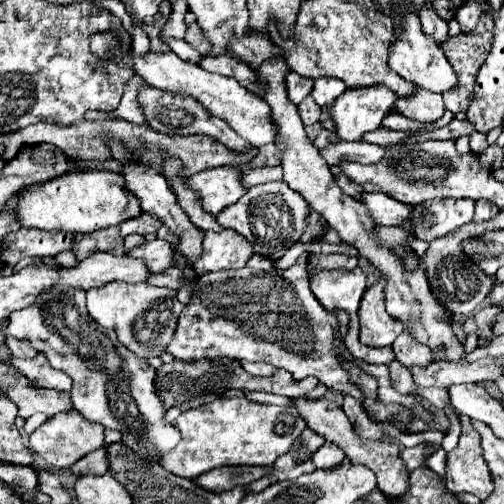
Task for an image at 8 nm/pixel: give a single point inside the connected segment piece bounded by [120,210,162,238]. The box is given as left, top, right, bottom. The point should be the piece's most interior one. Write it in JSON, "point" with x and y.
{"point":[147,222]}

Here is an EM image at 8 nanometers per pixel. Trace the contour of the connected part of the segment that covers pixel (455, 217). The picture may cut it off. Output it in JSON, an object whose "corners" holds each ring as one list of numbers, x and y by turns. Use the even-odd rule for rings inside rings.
{"corners":[[436,198,432,202,422,202,414,206,412,226,418,240,440,238,474,218,474,200,452,200]]}

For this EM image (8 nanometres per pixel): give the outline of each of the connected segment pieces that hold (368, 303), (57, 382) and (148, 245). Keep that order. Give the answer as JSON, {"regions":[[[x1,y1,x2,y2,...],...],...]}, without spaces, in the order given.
{"regions":[[[378,280,364,292,358,308,358,318,360,318,360,342,372,348,390,346,404,330,400,322,386,314,384,280]],[[38,354,36,358,8,358,8,364,16,368,22,376,26,376,30,382,36,382,36,386,48,386,56,390,72,390,72,378,48,364,48,358,44,354]],[[160,238,152,240,152,242,142,242,140,246,132,248,126,254,132,258,144,260,148,270,152,270,152,272,164,272,166,268,172,266,172,246]]]}

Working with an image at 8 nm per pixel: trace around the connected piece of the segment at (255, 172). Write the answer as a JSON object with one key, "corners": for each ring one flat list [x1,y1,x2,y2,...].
{"corners":[[266,166,266,168,250,168,246,172,242,172,242,182,244,188,252,188,256,184,264,184,270,180,282,180,282,168,280,166]]}

